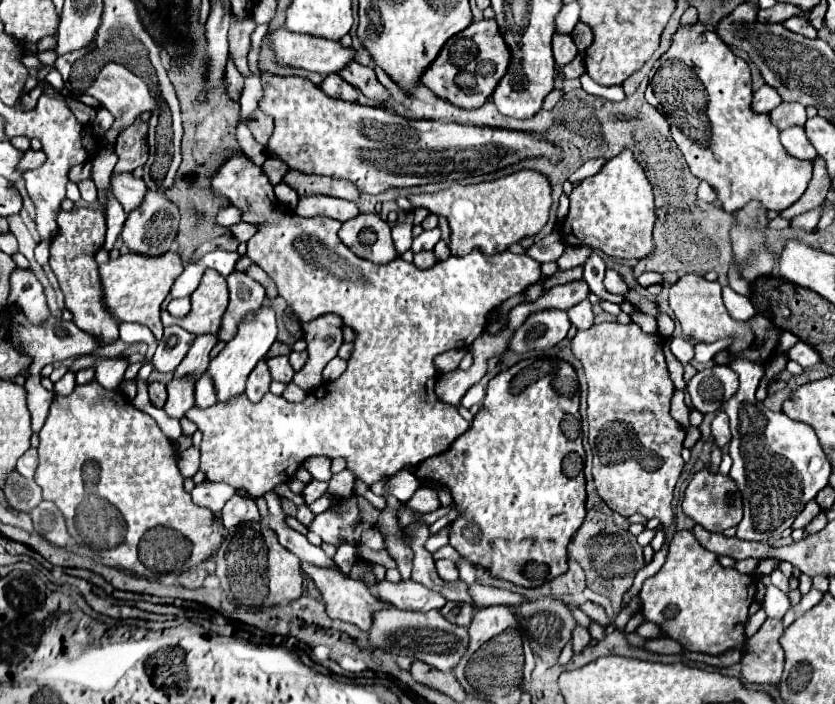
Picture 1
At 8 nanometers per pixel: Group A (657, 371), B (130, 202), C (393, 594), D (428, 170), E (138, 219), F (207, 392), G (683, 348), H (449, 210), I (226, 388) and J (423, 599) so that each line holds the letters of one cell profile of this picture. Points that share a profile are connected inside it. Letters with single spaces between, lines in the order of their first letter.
A
B
C J
D
E
F
G
H
I

